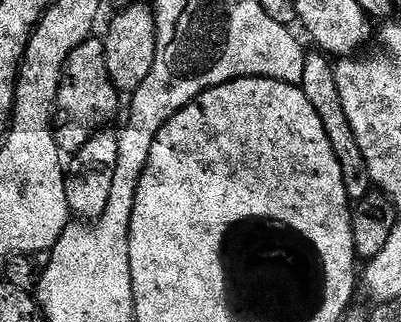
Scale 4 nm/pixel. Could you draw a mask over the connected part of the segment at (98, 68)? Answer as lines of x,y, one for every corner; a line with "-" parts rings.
98,37
85,39
66,58
62,84
58,86
56,135
59,148
79,151
95,132
109,128
118,115
118,99
120,93
112,77
108,77
105,42

